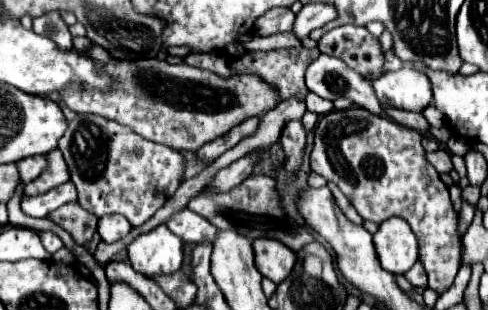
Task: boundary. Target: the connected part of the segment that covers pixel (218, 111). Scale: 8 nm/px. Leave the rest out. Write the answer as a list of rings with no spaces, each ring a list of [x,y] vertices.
[[[90,45],[82,55],[88,55],[104,73],[108,73],[112,85],[108,91],[64,89],[60,91],[62,101],[76,113],[94,113],[116,121],[144,139],[176,151],[196,151],[204,143],[226,135],[244,119],[264,113],[278,103],[276,91],[256,75],[234,75],[222,79],[186,63],[170,65],[162,59],[126,61],[108,55],[100,45]]]

